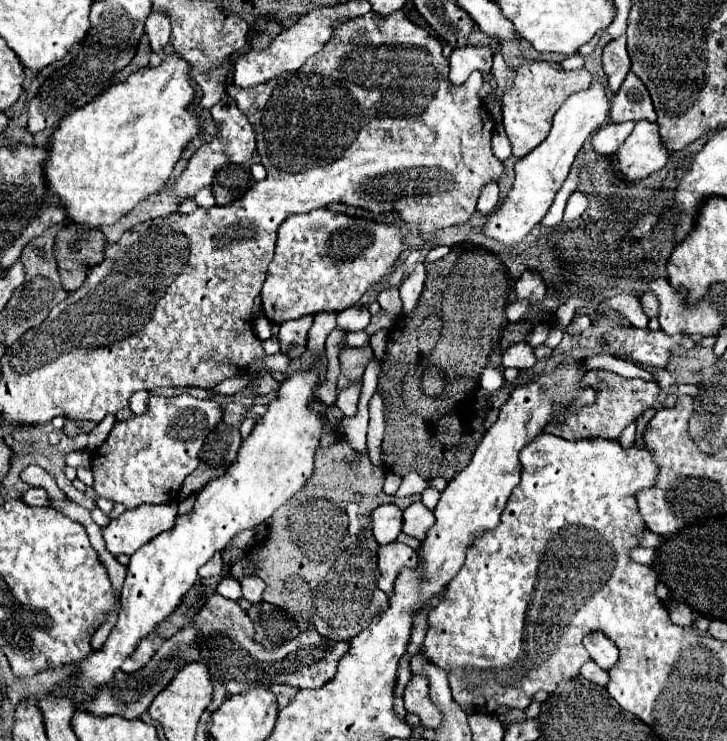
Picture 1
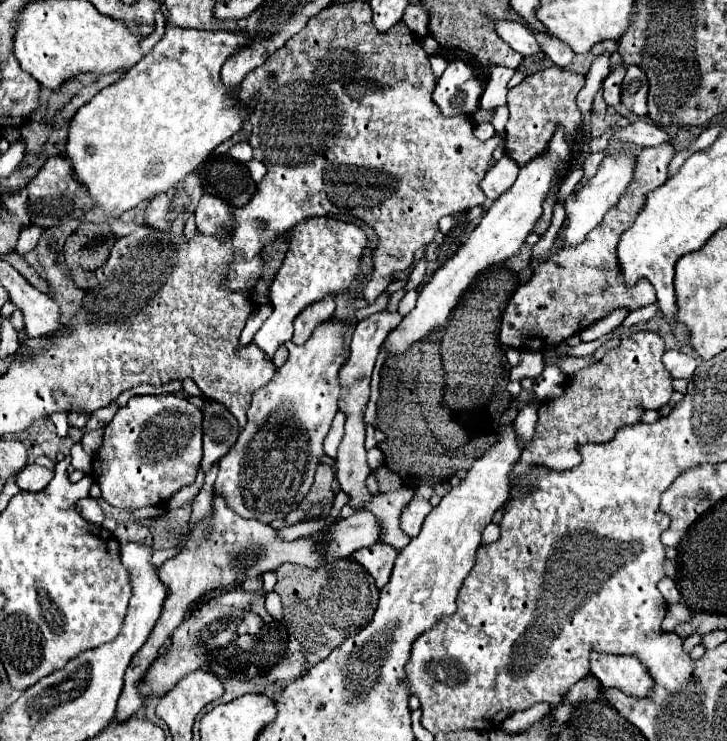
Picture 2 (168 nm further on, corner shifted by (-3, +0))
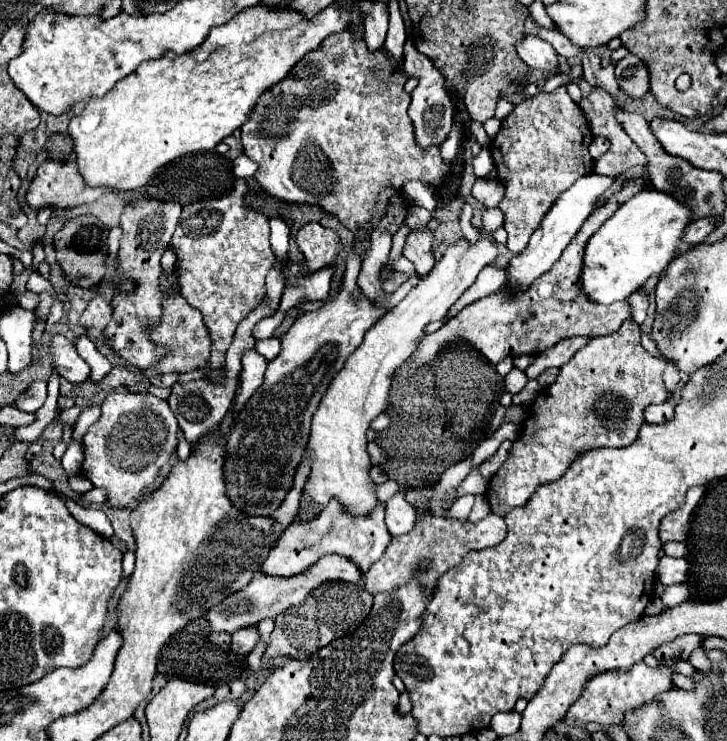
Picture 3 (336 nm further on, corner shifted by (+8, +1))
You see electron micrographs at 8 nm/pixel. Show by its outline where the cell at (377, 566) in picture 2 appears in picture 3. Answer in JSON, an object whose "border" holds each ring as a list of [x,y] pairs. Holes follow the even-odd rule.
{"border":[[[328,554],[324,558],[320,558],[314,566],[310,566],[308,570],[304,570],[302,574],[296,576],[288,576],[288,578],[276,578],[276,576],[264,576],[260,572],[254,574],[252,582],[242,588],[240,592],[234,592],[232,596],[228,596],[220,606],[212,608],[208,612],[208,624],[214,632],[236,632],[240,628],[248,628],[248,626],[258,626],[260,620],[264,618],[276,618],[278,614],[286,612],[288,608],[300,606],[306,596],[318,588],[324,582],[334,582],[334,580],[342,580],[342,582],[358,582],[360,570],[356,568],[356,564],[352,564],[350,560],[346,560],[344,556],[336,556],[336,554]]]}

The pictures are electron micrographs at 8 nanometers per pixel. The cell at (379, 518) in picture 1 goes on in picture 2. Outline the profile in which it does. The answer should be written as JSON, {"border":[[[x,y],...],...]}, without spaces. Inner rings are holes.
{"border":[[[215,497],[213,499],[213,517],[209,519],[209,523],[201,521],[195,531],[185,529],[179,539],[185,541],[187,547],[173,561],[167,561],[165,565],[159,567],[159,577],[169,587],[169,597],[163,605],[163,613],[157,621],[155,629],[151,631],[145,645],[135,653],[131,665],[125,671],[125,685],[123,685],[123,693],[117,701],[117,713],[115,713],[117,721],[127,721],[143,707],[143,701],[139,697],[135,683],[139,681],[139,677],[143,677],[143,673],[157,659],[159,649],[163,647],[165,639],[169,639],[173,629],[183,623],[185,611],[189,609],[189,605],[195,599],[199,599],[201,595],[205,595],[213,589],[227,587],[235,581],[241,583],[245,577],[255,577],[259,573],[273,571],[281,563],[297,563],[297,565],[317,569],[321,563],[329,563],[339,557],[349,557],[351,553],[355,553],[367,545],[379,543],[379,521],[375,521],[373,513],[359,511],[359,513],[339,521],[335,525],[335,529],[331,527],[329,533],[323,537],[301,537],[295,541],[281,541],[277,537],[275,529],[271,529],[269,525],[265,525],[257,519],[243,519],[241,515],[235,515],[225,505],[225,501],[221,497]],[[205,525],[211,527],[209,537],[205,537]]]}

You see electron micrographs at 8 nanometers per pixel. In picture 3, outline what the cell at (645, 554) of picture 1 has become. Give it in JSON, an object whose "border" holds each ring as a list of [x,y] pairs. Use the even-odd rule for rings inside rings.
{"border":[[[662,556],[658,562],[658,568],[656,568],[656,578],[664,586],[670,586],[674,582],[686,582],[688,580],[688,560]]]}

